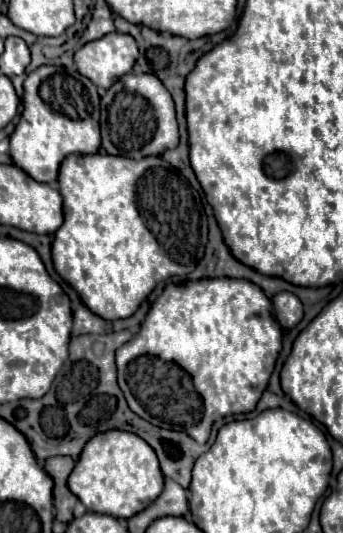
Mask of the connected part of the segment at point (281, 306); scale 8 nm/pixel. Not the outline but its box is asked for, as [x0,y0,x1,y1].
[273,292,303,330]

